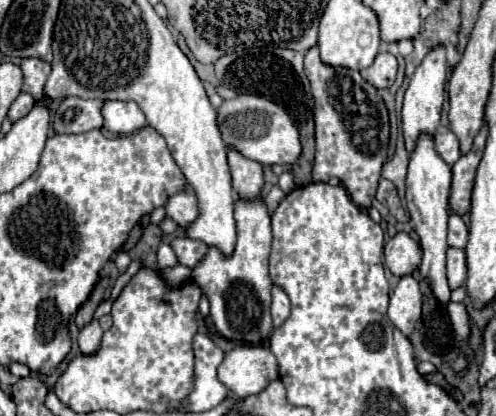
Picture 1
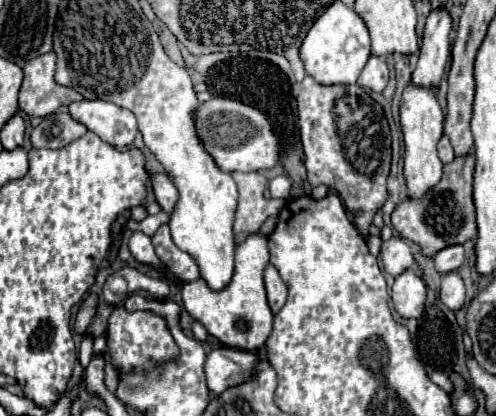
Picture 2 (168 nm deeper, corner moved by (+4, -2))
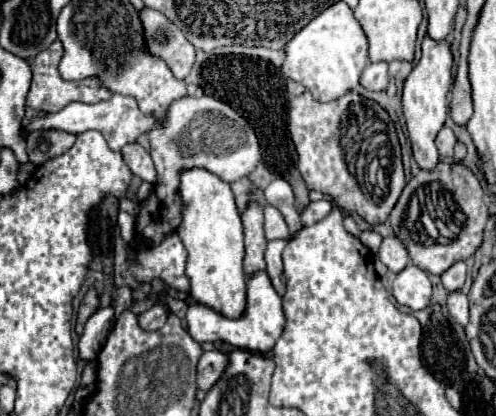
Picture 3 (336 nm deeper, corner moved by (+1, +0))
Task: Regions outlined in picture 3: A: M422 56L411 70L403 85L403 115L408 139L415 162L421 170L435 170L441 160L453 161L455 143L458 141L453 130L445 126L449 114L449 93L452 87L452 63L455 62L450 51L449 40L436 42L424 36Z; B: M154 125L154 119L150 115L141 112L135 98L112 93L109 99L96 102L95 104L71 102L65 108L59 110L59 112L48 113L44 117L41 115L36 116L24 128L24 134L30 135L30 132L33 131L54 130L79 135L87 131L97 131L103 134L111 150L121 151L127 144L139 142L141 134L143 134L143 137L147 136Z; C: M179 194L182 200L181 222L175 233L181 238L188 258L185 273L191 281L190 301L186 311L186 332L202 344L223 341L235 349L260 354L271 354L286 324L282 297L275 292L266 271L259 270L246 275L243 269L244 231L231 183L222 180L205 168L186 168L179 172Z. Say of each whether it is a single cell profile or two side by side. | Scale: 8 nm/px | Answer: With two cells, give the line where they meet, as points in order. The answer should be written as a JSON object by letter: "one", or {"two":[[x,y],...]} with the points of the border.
{"A":{"two":[[443,124],[435,137],[436,148],[441,159]]},"B":"one","C":{"two":[[246,275],[244,310],[237,317],[227,317],[204,303],[190,300]]}}

